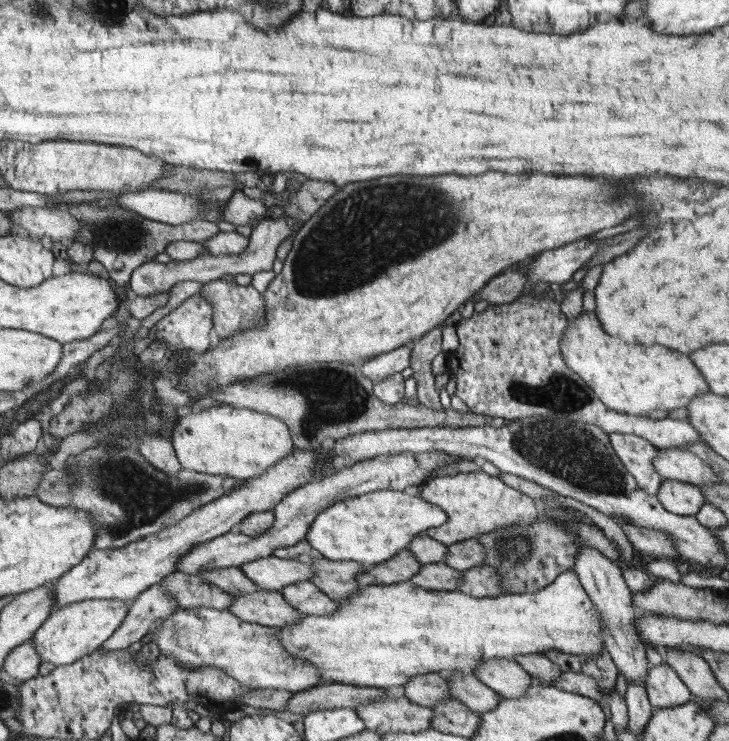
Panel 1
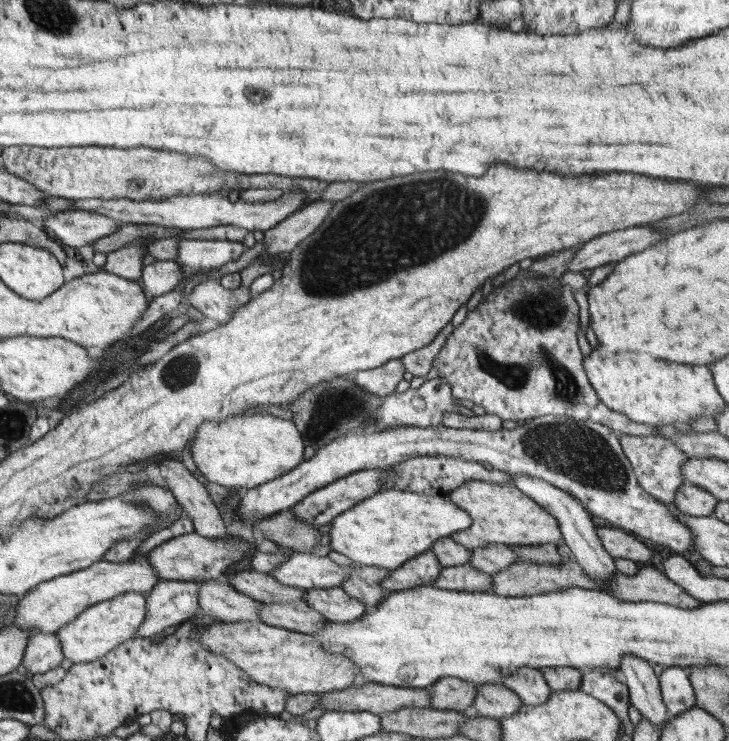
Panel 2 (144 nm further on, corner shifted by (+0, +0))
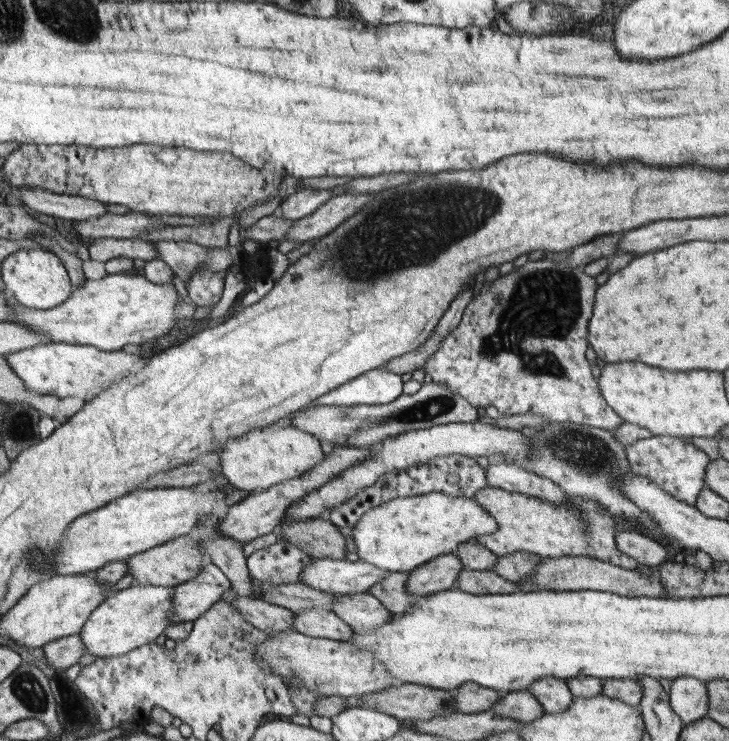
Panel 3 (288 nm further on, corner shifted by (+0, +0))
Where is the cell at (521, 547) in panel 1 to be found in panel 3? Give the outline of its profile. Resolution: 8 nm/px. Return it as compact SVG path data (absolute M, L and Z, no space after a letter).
M633 530L633 532L617 532L615 534L617 550L627 554L631 560L635 560L639 566L649 566L659 570L659 566L665 562L665 548L657 544L649 534Z

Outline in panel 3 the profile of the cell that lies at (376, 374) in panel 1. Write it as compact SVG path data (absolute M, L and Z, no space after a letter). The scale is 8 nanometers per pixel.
M375 368L371 372L365 372L353 380L349 380L347 384L341 384L339 388L335 388L333 392L327 392L325 396L309 402L305 408L311 406L381 406L381 404L389 404L393 400L397 400L403 394L403 382L399 378L399 374L387 372L385 368Z

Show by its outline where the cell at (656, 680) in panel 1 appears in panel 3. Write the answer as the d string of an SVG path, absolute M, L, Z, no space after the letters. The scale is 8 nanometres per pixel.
M681 676L671 680L669 704L683 724L707 718L709 696L705 682L691 676Z

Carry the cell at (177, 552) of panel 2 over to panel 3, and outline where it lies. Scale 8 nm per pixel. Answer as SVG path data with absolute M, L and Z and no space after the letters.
M181 536L177 540L169 540L157 548L151 548L149 552L141 552L137 556L131 556L125 562L127 562L127 574L131 574L133 584L151 584L151 586L175 588L177 584L193 580L201 572L207 558L201 552L197 540L191 540L189 536Z

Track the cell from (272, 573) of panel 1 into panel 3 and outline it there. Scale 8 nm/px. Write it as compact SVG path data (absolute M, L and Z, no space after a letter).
M313 558L313 562L309 562L309 566L305 566L301 572L301 584L331 596L367 594L373 584L379 584L387 574L387 570L359 560L347 562Z

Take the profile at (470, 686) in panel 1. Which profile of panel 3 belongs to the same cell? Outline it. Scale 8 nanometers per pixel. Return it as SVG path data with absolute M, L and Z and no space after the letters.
M503 692L501 700L489 708L495 716L511 718L517 722L533 722L543 716L543 706L541 702L531 694L531 692Z

